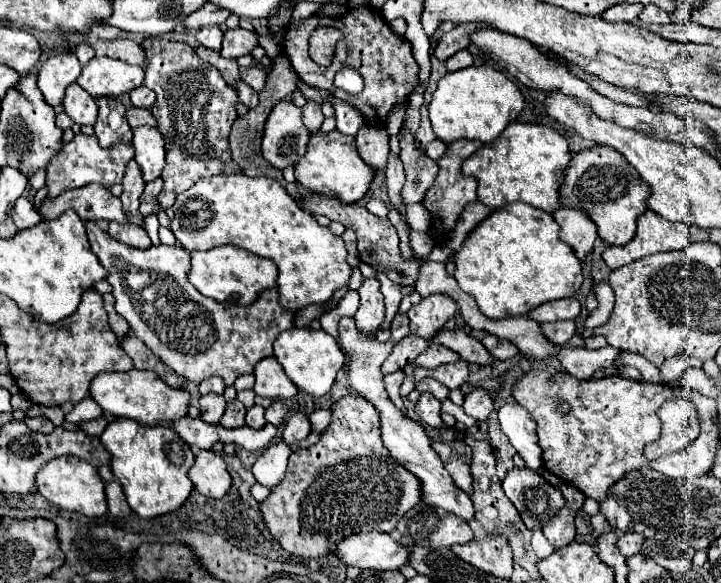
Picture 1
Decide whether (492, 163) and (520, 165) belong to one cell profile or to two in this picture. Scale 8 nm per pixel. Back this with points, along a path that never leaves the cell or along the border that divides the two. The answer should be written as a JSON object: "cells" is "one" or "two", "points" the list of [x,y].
{"cells":"one","points":[[509,171]]}

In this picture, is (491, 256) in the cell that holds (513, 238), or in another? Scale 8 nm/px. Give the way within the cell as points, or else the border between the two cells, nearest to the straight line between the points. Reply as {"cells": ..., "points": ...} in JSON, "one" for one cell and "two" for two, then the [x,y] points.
{"cells":"one","points":[[505,239],[495,252]]}

